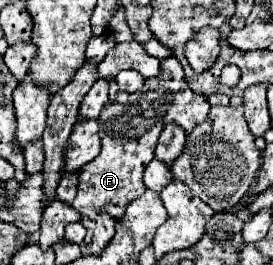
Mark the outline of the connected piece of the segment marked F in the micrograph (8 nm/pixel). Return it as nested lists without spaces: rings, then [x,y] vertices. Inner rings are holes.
[[[174,56],[160,60],[160,74],[148,78],[142,90],[132,92],[128,104],[108,102],[102,108],[98,116],[102,152],[92,162],[80,168],[78,194],[72,202],[72,208],[90,220],[96,218],[96,212],[100,210],[106,210],[112,218],[120,220],[128,202],[132,202],[146,190],[142,182],[142,172],[148,162],[154,160],[154,148],[160,130],[168,122],[176,122],[180,128],[184,128],[186,134],[190,134],[196,124],[204,122],[208,112],[208,100],[188,88],[180,62]]]

